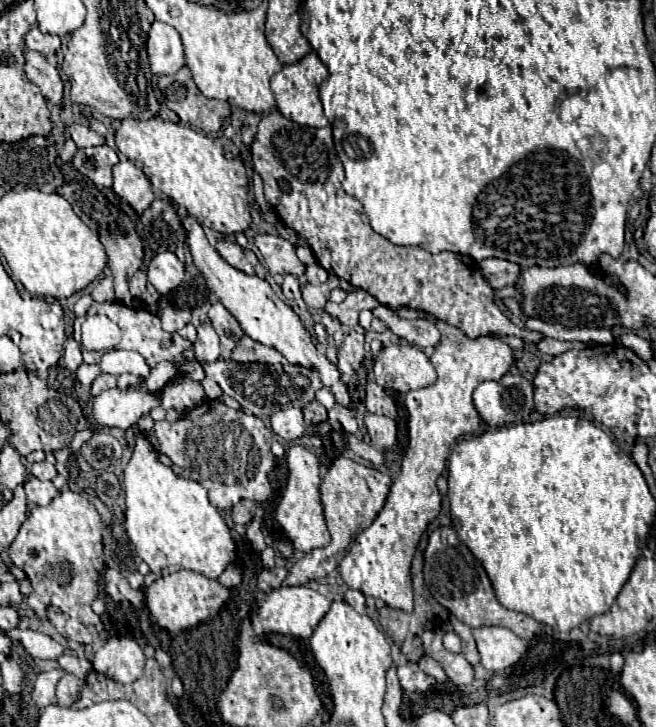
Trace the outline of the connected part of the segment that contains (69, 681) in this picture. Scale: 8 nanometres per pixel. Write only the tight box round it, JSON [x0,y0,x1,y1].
[57,673,83,707]

